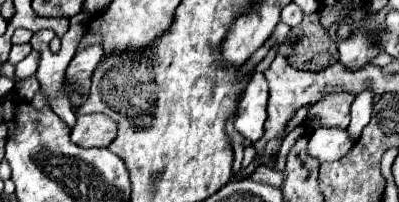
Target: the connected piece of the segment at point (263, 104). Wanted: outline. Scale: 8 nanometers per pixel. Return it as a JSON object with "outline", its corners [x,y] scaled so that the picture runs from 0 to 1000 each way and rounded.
{"outline":[[[634,361],[614,450],[599,480],[584,599],[589,649],[599,649],[614,688],[634,708],[654,688],[664,658],[659,619],[669,599],[669,480],[674,480],[674,431],[659,361]]]}

